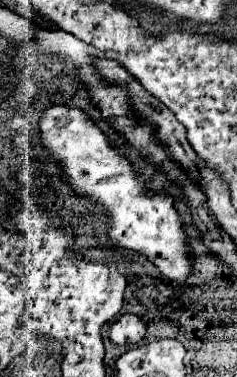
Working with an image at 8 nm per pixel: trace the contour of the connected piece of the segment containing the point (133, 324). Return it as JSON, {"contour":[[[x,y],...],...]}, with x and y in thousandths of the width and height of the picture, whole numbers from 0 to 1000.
{"contour":[[[519,833],[468,870],[460,870],[460,897],[494,918],[519,912],[578,912],[612,891],[612,849],[595,849],[570,833]]]}

